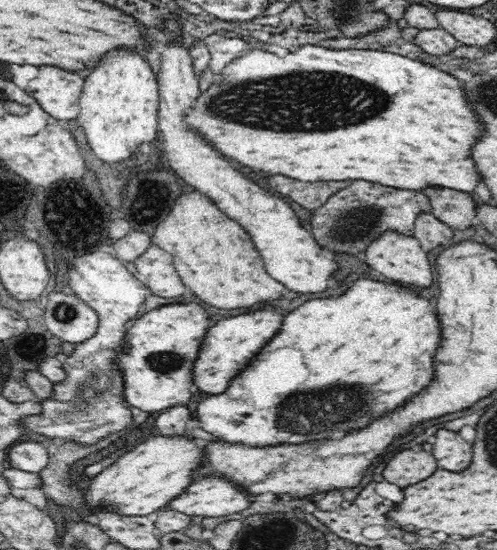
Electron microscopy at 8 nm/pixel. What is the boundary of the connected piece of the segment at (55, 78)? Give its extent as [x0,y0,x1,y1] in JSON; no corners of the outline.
[27,65,83,121]

